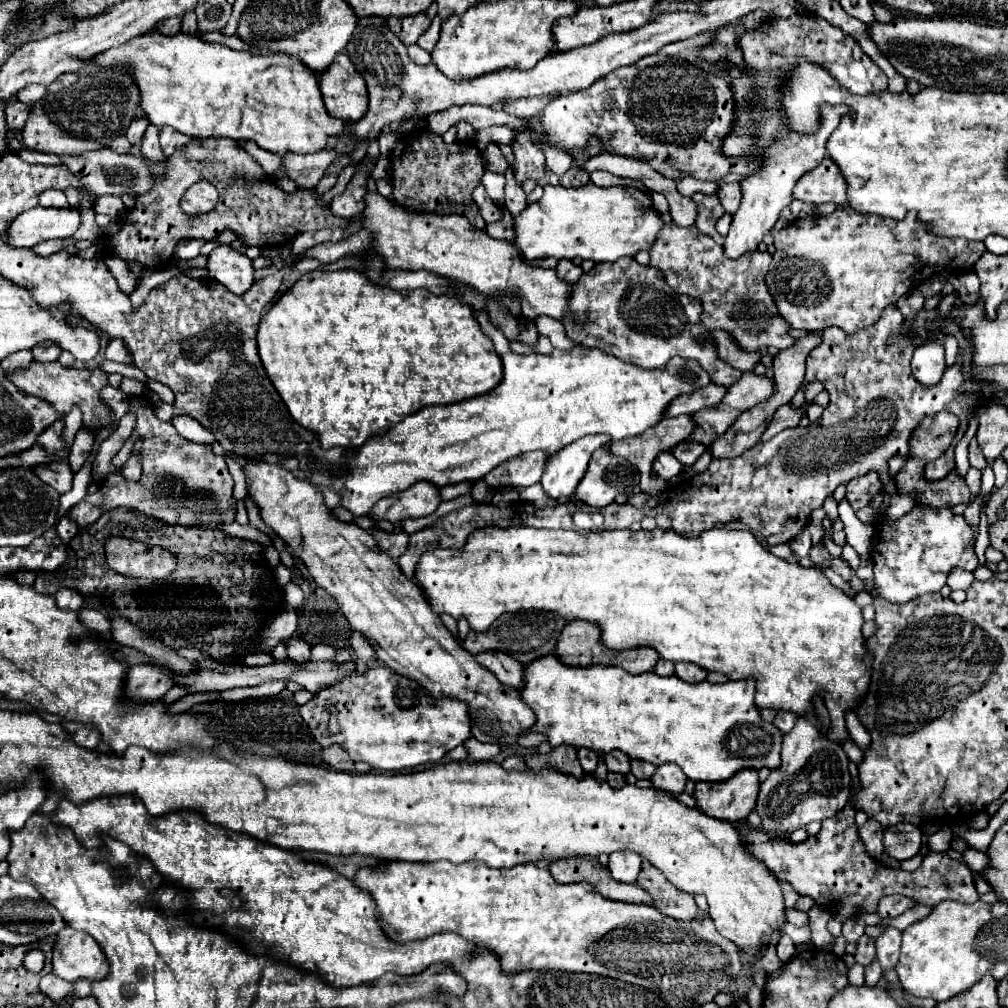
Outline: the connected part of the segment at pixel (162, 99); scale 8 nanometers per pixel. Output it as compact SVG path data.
M153 30L149 34L141 34L141 36L135 36L131 38L127 44L123 46L117 46L117 48L109 48L105 52L101 52L99 56L93 58L95 64L103 66L103 68L111 68L111 66L123 66L129 70L133 82L137 84L139 88L139 94L141 94L141 100L139 100L139 106L141 110L145 112L147 120L153 122L157 128L163 128L163 126L171 126L175 130L179 130L181 134L185 136L195 136L195 138L205 138L205 136L227 136L227 138L233 138L233 140L253 140L259 148L267 150L267 152L273 152L273 154L279 154L279 156L285 156L285 154L313 154L313 152L321 152L323 148L327 148L327 140L329 138L339 138L347 132L347 122L343 120L337 120L337 118L331 118L325 110L325 104L323 104L323 98L321 98L321 92L319 92L319 82L315 78L313 72L309 72L309 68L305 68L301 64L301 60L293 60L293 56L279 56L279 54L251 54L251 52L237 52L237 50L231 50L223 44L211 44L211 42L203 42L201 38L193 36L193 34L175 34L175 36L163 36L161 32Z

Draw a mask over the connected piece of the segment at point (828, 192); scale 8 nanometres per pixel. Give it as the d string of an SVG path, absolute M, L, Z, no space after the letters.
M825 156L817 168L799 178L793 188L793 198L813 204L835 202L845 206L845 180L841 180L841 172L837 172L837 166L833 166L829 156Z

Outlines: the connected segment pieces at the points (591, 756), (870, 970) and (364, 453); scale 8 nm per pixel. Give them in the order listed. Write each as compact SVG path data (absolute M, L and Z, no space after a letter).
M577 748L577 758L579 758L579 762L581 762L585 772L593 772L597 768L597 760L599 760L597 752L591 752L591 750L585 750L585 748L583 750Z
M873 960L867 968L865 968L865 986L877 986L877 982L881 980L881 966L877 964L877 960Z
M475 312L483 332L493 340L495 350L503 360L503 380L489 390L487 394L447 404L447 406L425 406L421 412L407 416L401 424L393 426L385 436L369 438L363 446L353 450L351 470L345 474L345 490L339 492L341 506L347 508L353 516L365 516L371 512L373 504L385 496L407 490L411 484L419 480L427 480L439 488L459 482L477 482L487 472L491 472L497 464L507 458L531 452L559 452L563 446L587 436L587 434L609 434L611 440L623 440L629 436L637 436L645 432L645 428L659 424L663 418L663 410L671 404L679 394L693 392L697 388L707 386L709 374L695 360L679 360L673 358L665 370L645 370L633 368L633 364L621 364L615 356L605 352L597 352L597 348L573 348L573 350L553 350L551 354L525 354L517 356L509 352L509 342L497 328L489 324L489 318L481 312Z

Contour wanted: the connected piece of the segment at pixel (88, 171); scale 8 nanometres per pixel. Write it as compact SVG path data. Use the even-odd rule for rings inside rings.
M101 148L95 152L83 152L79 156L61 156L61 162L97 196L101 194L143 194L149 192L149 186L153 186L155 178L143 158L137 158L133 154L117 154L111 148Z

